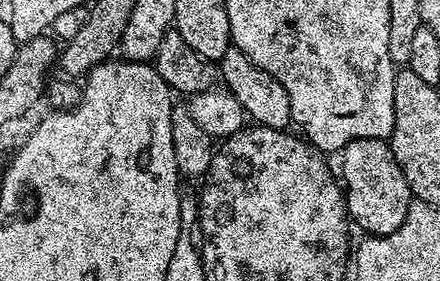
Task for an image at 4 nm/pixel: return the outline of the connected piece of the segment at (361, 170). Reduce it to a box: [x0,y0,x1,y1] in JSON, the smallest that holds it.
[338,139,414,237]

